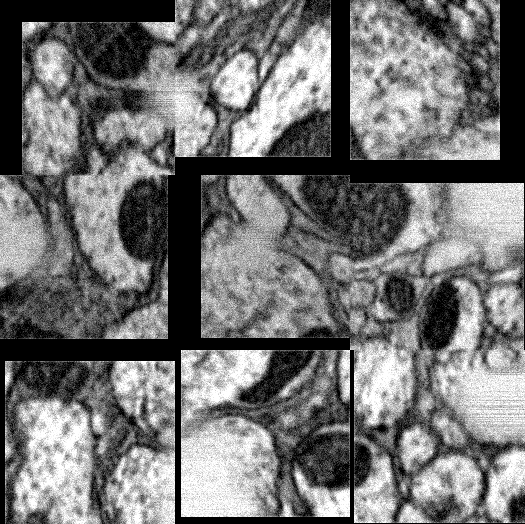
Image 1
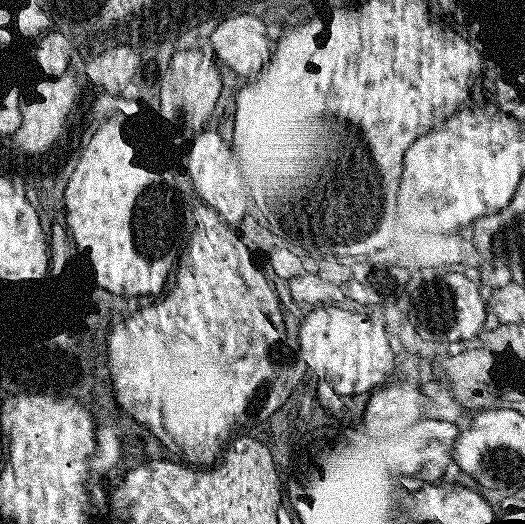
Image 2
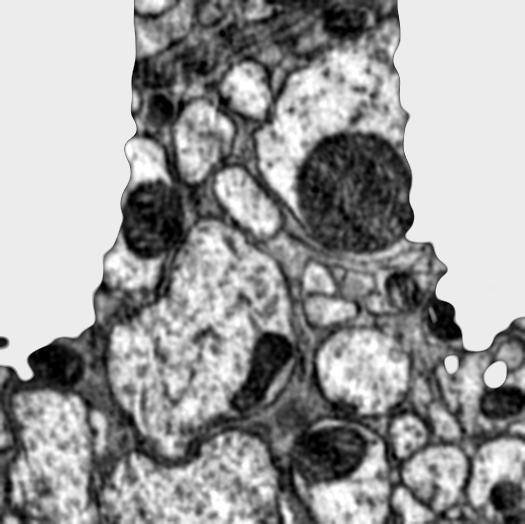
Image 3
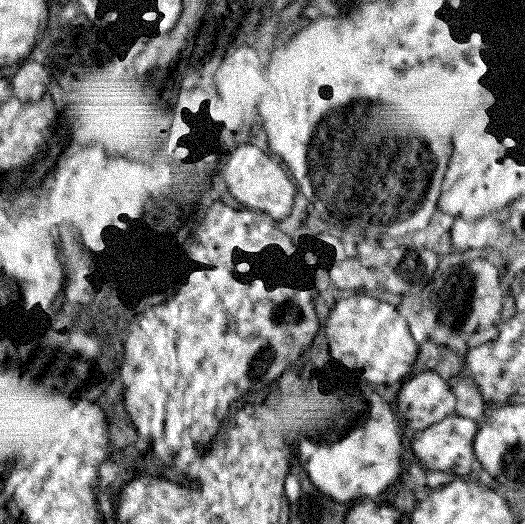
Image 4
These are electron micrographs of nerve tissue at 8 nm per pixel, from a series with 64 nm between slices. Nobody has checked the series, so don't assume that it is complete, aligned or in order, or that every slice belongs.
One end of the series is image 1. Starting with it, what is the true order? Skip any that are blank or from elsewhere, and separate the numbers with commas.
1, 3, 2, 4

